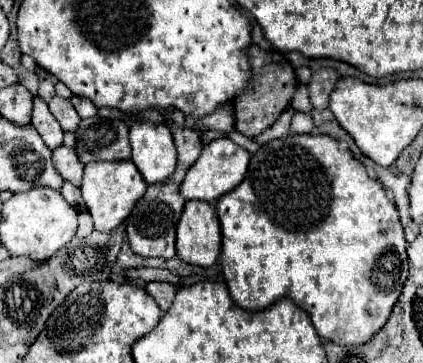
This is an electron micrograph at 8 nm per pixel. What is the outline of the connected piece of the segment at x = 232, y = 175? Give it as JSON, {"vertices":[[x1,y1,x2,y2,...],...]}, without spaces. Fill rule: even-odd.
{"vertices":[[229,138,213,140,203,148,197,164,193,164,193,168,187,172,187,176,181,184,181,194,187,200,215,202,223,194,231,192,235,186,241,184,241,180,245,178,245,172,249,168,249,160,251,160,251,154,245,148,237,146,233,140,229,140]]}

